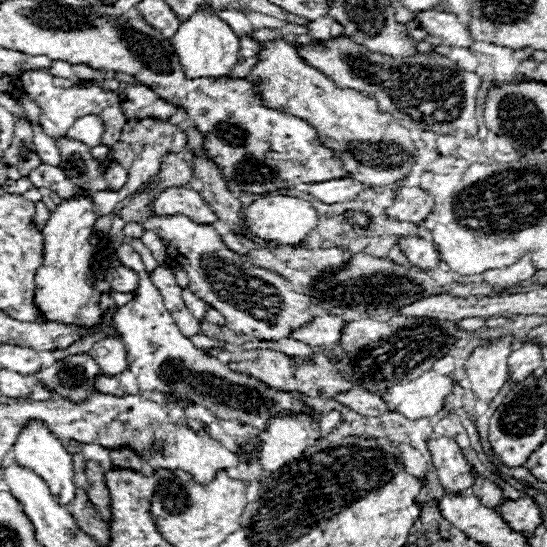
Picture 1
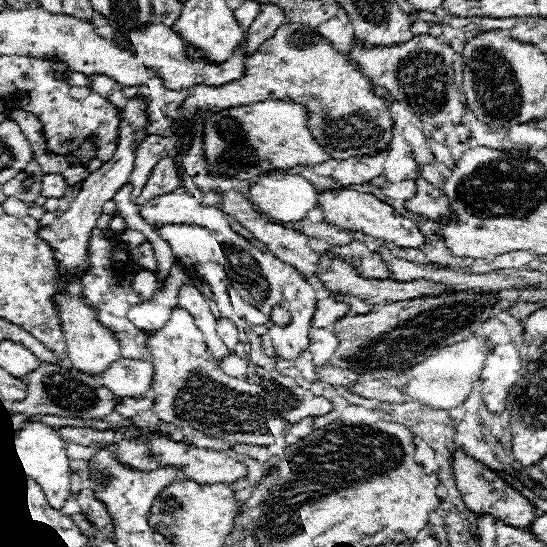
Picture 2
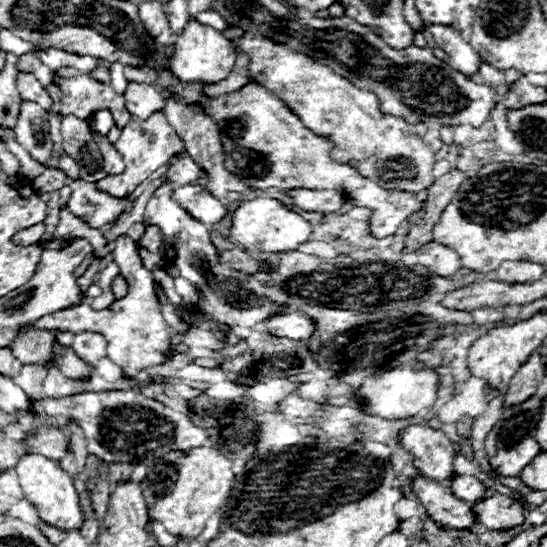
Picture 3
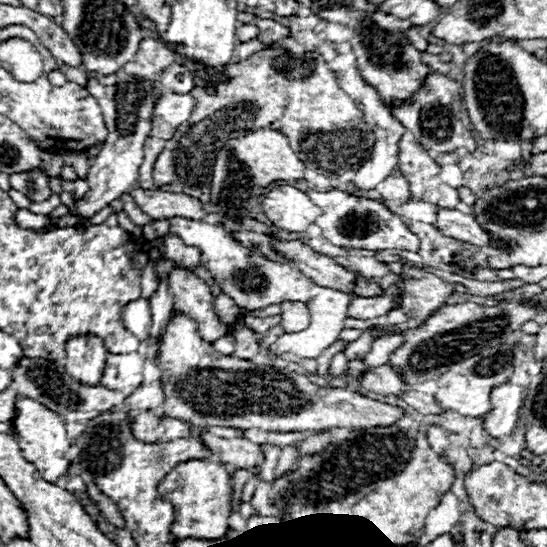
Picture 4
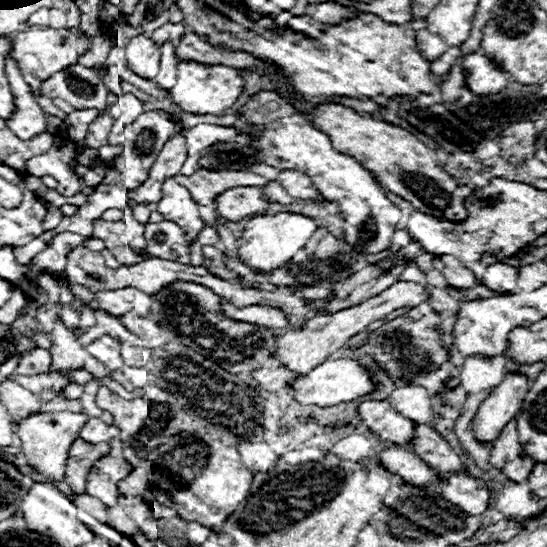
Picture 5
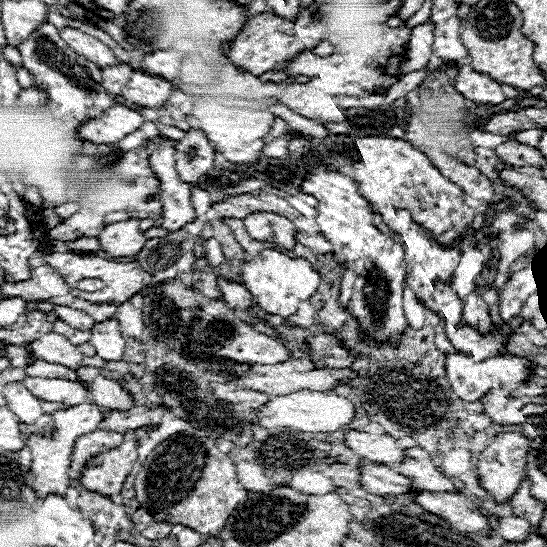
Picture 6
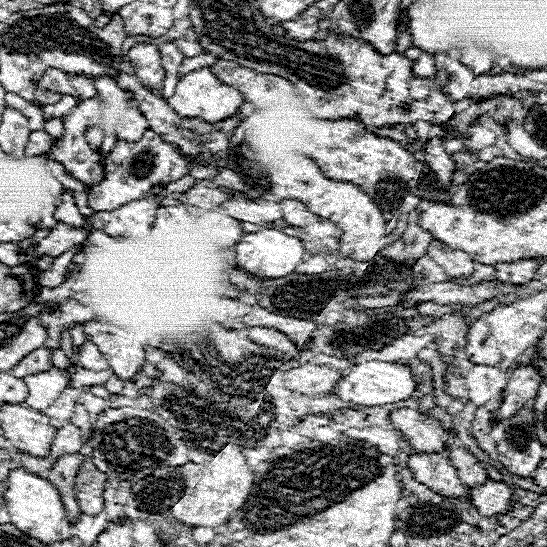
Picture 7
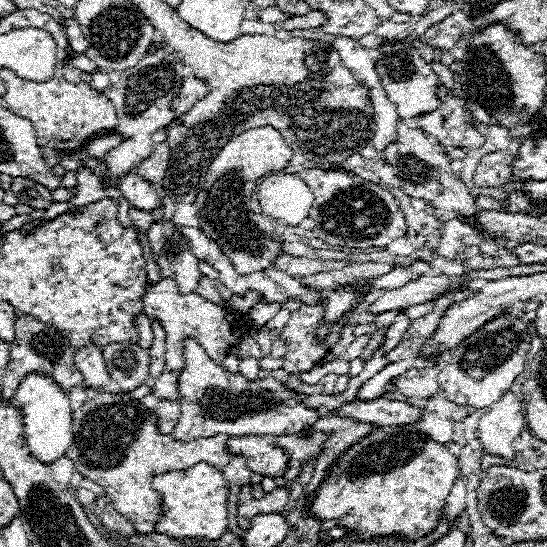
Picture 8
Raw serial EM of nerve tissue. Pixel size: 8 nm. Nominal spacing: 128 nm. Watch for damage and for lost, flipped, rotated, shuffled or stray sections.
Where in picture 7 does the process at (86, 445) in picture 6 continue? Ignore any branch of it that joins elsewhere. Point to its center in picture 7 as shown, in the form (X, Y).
(63, 476)

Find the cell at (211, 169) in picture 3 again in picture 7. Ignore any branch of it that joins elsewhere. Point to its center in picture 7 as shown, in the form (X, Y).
(193, 136)

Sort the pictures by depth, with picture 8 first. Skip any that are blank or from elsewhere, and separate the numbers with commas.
8, 4, 2, 1, 3, 7, 5, 6

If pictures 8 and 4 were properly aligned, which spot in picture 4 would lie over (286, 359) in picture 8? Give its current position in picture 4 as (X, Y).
(285, 348)

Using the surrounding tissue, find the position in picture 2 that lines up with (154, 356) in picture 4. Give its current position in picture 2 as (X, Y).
(170, 370)

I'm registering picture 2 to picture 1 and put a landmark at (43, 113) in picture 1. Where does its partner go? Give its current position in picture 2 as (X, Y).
(53, 127)

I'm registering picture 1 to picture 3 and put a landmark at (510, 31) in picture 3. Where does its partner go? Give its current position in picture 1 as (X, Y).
(514, 17)

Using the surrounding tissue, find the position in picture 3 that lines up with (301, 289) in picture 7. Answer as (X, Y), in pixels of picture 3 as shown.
(303, 275)

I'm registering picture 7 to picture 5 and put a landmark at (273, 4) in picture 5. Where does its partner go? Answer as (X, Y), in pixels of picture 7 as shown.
(280, 29)

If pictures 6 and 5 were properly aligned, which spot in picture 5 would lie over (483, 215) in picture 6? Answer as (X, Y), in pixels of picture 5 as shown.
(495, 222)

